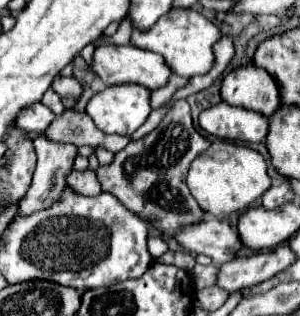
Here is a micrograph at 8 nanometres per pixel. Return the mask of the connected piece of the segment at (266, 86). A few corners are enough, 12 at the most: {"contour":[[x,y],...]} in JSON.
{"contour":[[257,65],[225,75],[225,103],[271,117],[279,109],[275,79]]}

